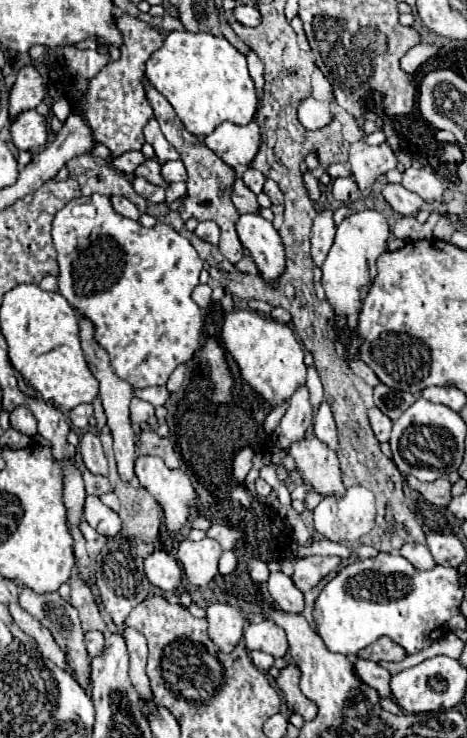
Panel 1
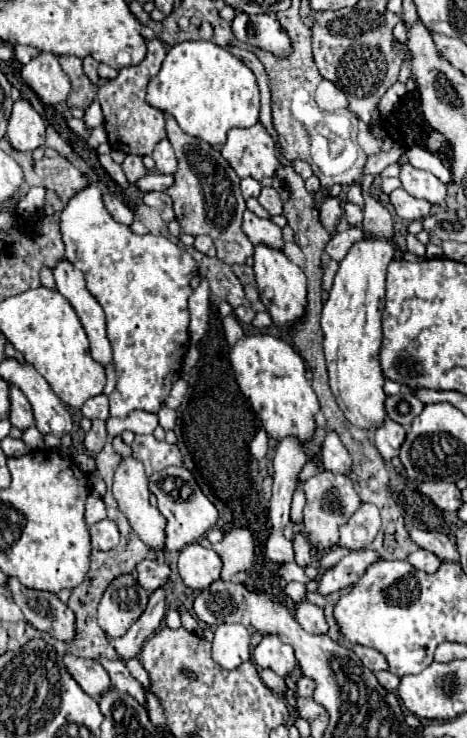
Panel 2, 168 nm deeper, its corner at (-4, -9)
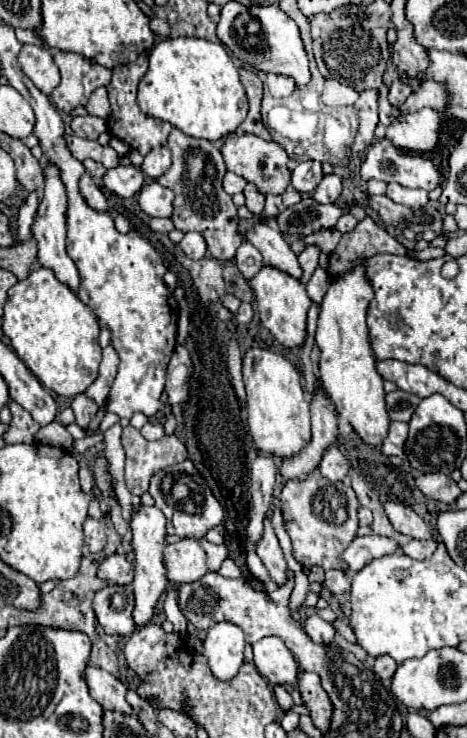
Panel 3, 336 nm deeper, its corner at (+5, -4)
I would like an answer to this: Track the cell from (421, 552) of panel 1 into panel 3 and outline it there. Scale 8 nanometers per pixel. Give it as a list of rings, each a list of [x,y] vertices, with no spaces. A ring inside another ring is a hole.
[[[412,539],[410,543],[406,543],[402,547],[402,553],[412,557],[412,559],[418,559],[418,561],[424,561],[424,559],[430,559],[432,553],[436,551],[436,541],[420,541],[420,539]]]

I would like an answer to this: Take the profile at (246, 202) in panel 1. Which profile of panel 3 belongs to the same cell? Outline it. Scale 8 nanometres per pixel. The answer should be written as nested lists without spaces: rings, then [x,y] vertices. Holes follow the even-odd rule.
[[[254,223],[246,231],[246,241],[250,241],[260,251],[266,265],[278,267],[296,279],[302,275],[296,255],[292,253],[292,249],[288,247],[288,243],[276,227],[268,223]]]

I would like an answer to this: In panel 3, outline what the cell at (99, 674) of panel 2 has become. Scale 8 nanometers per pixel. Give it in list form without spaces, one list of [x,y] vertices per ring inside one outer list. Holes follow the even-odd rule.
[[[88,665],[84,669],[86,685],[90,689],[90,695],[104,707],[112,711],[122,713],[134,713],[132,707],[126,703],[126,687],[104,669],[98,669],[94,665]]]

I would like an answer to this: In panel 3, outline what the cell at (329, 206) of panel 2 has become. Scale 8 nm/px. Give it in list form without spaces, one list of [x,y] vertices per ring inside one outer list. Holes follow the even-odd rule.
[[[324,175],[324,179],[318,183],[318,187],[312,193],[312,199],[326,205],[326,203],[334,203],[340,197],[342,191],[342,183],[338,175]]]

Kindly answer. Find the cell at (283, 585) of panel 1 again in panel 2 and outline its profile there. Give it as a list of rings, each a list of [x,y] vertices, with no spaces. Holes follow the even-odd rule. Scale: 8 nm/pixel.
[[[307,600],[295,604],[295,618],[309,634],[327,634],[329,630],[323,610]]]

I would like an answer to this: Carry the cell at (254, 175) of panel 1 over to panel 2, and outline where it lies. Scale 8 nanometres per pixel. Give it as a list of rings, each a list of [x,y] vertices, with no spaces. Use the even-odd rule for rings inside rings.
[[[245,178],[241,180],[241,192],[243,192],[243,198],[257,198],[259,192],[261,192],[261,184],[255,180],[255,178]]]

